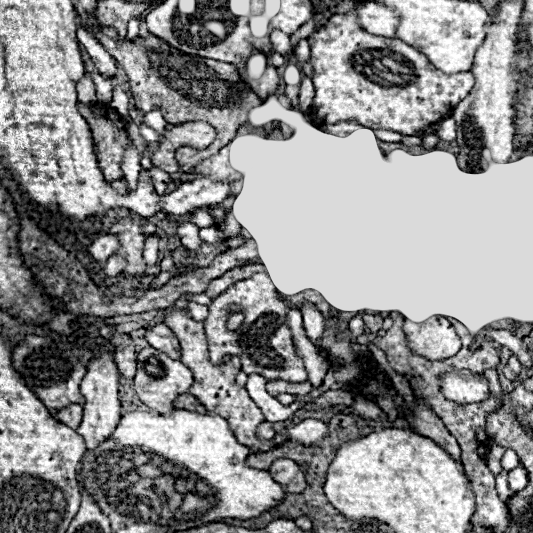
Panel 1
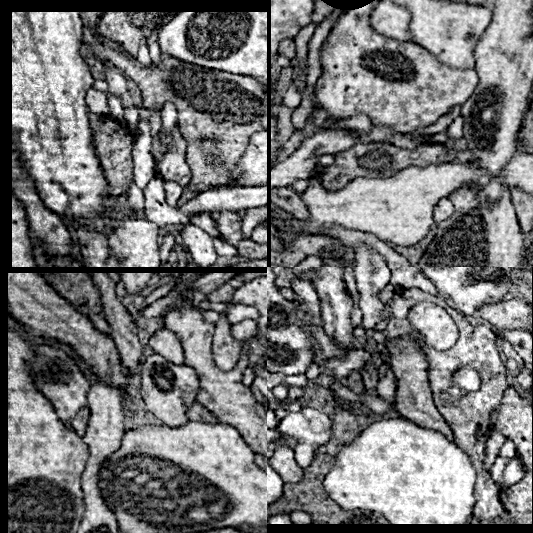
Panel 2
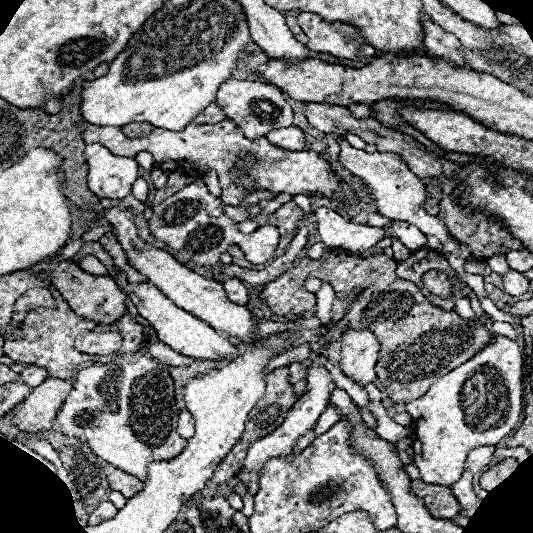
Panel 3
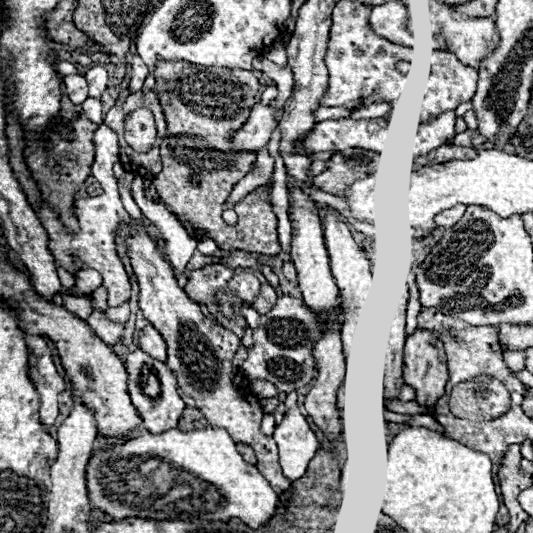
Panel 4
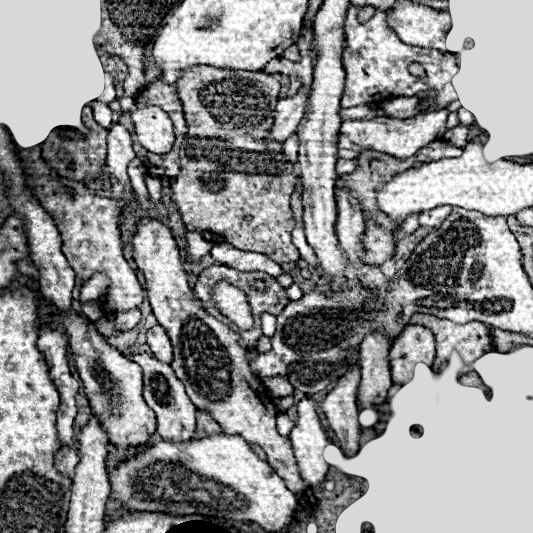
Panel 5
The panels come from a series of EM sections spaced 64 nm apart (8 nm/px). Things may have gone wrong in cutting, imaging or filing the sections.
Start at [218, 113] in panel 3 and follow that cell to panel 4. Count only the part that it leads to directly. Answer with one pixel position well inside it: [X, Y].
[194, 418]

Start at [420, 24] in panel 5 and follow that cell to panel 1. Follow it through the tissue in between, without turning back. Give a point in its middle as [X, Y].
[378, 20]

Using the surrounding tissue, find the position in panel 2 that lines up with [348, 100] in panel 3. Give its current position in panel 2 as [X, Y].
[97, 331]

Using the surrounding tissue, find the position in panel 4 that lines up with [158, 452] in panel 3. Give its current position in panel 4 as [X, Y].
[490, 215]

